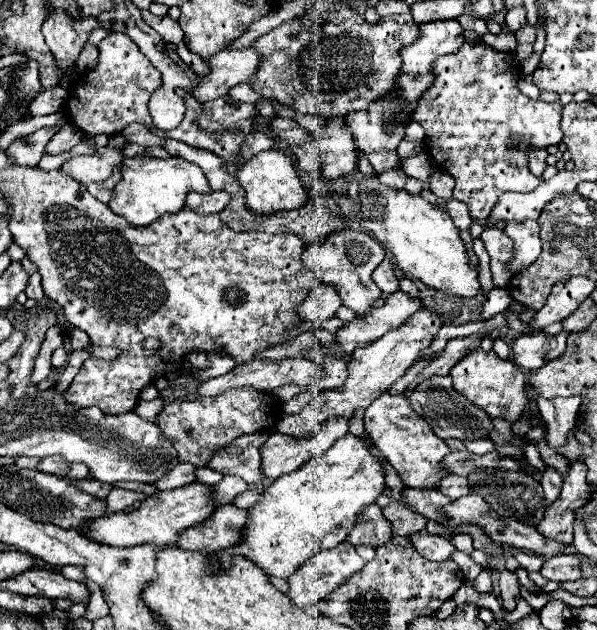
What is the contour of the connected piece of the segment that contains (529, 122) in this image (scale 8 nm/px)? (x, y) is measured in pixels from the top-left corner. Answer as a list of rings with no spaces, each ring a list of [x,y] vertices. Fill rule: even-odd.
[[[482,42],[462,44],[456,56],[442,56],[434,62],[436,82],[430,86],[430,92],[422,96],[414,112],[414,122],[418,122],[426,130],[424,138],[426,152],[430,154],[438,170],[444,170],[450,176],[454,176],[456,180],[454,198],[464,202],[470,210],[470,216],[478,220],[486,220],[490,216],[490,210],[504,192],[530,192],[540,184],[540,178],[528,172],[528,150],[520,152],[518,148],[508,146],[512,136],[520,136],[520,140],[528,140],[530,144],[536,144],[536,148],[546,148],[550,144],[562,142],[560,130],[562,104],[530,100],[528,96],[524,96],[516,86],[520,78],[516,76],[518,74],[516,68],[502,64],[508,62],[508,58],[510,58],[508,54],[496,52],[494,48]]]

